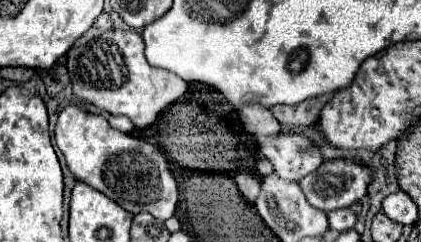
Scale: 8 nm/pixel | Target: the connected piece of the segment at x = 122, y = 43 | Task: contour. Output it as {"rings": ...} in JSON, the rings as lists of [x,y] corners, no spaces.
{"rings":[[[108,30],[102,36],[76,46],[68,52],[68,76],[72,92],[106,110],[112,116],[126,116],[136,128],[148,128],[156,118],[186,94],[186,82],[176,74],[154,68],[146,62],[144,40],[140,34],[128,30]]]}

